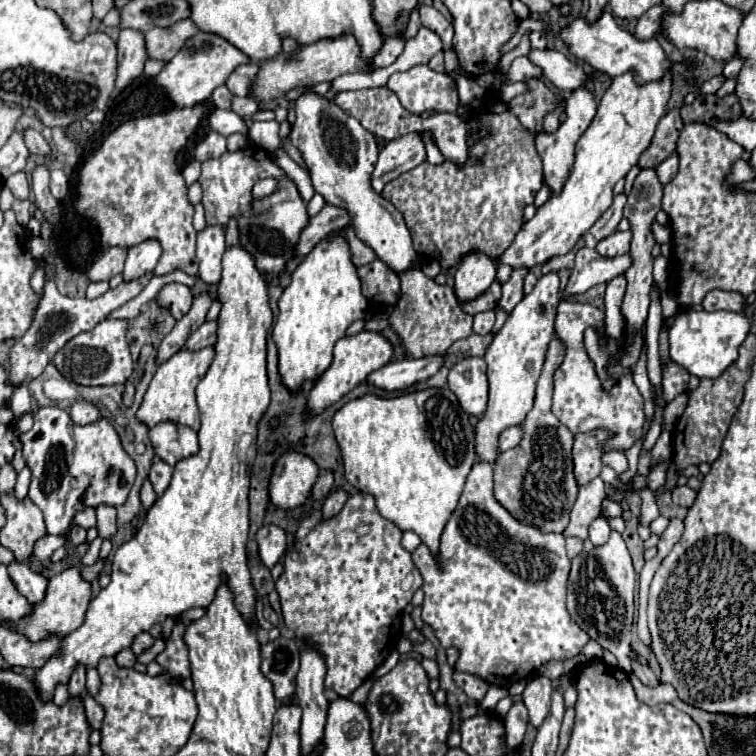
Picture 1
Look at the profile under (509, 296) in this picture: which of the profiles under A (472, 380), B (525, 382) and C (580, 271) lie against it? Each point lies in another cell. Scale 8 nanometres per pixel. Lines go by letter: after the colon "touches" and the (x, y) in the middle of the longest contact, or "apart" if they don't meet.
A: apart
B: touches (516, 304)
C: apart

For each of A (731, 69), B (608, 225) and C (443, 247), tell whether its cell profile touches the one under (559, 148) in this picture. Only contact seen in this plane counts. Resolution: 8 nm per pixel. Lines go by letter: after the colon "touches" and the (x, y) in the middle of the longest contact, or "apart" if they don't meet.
A: apart
B: apart
C: touches (540, 157)

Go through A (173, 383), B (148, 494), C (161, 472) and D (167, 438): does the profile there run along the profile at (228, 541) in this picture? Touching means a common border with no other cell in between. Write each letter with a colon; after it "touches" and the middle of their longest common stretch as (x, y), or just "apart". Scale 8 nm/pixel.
A: touches (198, 384)
B: touches (152, 505)
C: touches (169, 483)
D: touches (191, 455)

